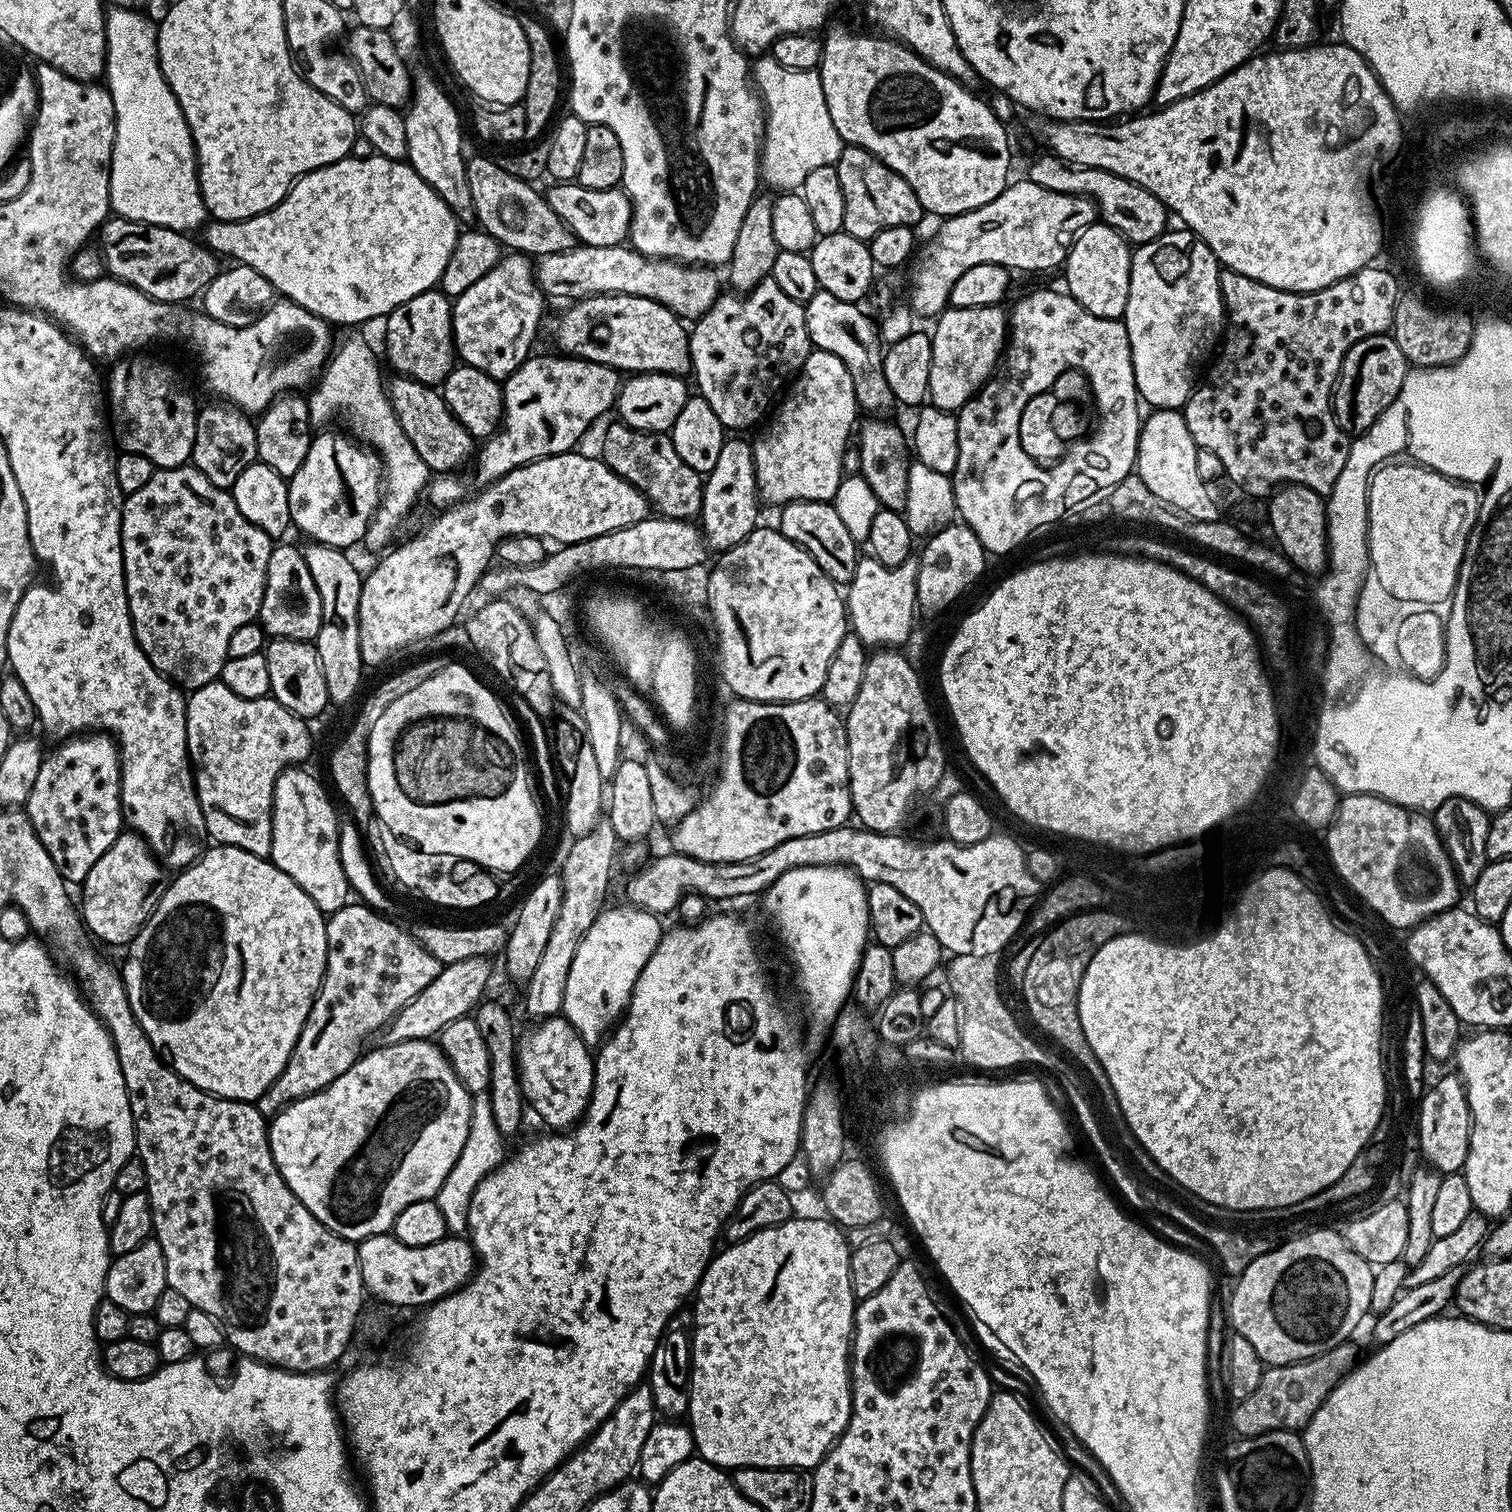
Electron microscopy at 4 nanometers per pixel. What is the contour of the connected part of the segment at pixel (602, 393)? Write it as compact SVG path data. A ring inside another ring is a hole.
M563 354L536 355L529 355L527 362L503 381L504 418L499 429L475 453L477 485L493 484L523 464L573 451L584 431L599 416L613 411L622 383L616 369Z

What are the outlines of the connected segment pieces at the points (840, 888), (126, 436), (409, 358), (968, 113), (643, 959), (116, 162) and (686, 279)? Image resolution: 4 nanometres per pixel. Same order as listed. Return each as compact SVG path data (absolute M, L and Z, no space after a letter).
M839 863L822 866L798 866L786 870L762 893L764 908L768 916L777 924L776 932L780 940L788 944L788 956L796 967L796 984L804 991L804 1008L812 1023L816 1036L827 1037L839 1012L849 1003L856 983L856 971L862 962L864 949L870 943L868 927L868 894L865 881L851 868Z
M128 354L123 358L115 361L111 365L112 377L107 377L106 380L106 408L110 413L110 427L115 440L125 452L133 452L134 454L142 454L142 458L150 458L150 462L156 465L157 469L161 468L178 468L187 465L192 458L192 451L194 450L194 434L196 433L196 413L198 411L198 403L192 397L190 389L184 385L184 380L180 377L180 372L172 364L167 364L164 360L159 360L156 356L136 356L140 354Z
M439 290L423 292L388 313L383 324L384 352L393 373L423 384L443 385L458 360L452 343L452 300Z
M831 28L827 29L828 37L825 35L822 40L824 49L818 71L831 121L834 122L838 134L844 139L845 145L861 148L874 154L886 166L890 166L890 170L906 178L906 182L910 182L910 190L918 194L918 202L924 208L925 213L932 215L933 212L936 218L961 216L963 212L969 212L978 206L986 206L986 202L994 202L994 198L998 198L998 194L1002 194L1002 190L1010 183L1008 167L1012 164L1012 152L1008 149L1008 132L1004 129L1003 122L992 113L991 106L986 101L979 100L974 93L970 92L972 90L969 87L961 84L953 76L947 76L942 70L930 66L921 56L914 54L914 50L910 50L898 40L891 39L884 34L871 36L868 32L851 32L848 28Z
M631 906L623 907L605 907L598 918L594 918L594 926L590 926L582 942L578 942L578 954L574 954L574 962L570 962L570 974L566 977L566 998L562 1015L570 1022L570 1026L574 1026L574 1030L578 1030L580 1037L589 1046L599 1045L623 1017L632 997L634 982L638 982L638 974L642 974L646 962L650 962L650 954L654 954L662 935L661 917L657 913Z
M112 6L107 9L104 18L108 51L104 59L104 76L108 93L114 102L116 119L108 202L115 215L127 220L191 233L192 228L199 229L206 220L202 190L196 173L196 147L192 141L190 126L182 114L182 106L178 106L178 98L174 98L174 90L170 90L160 69L156 49L157 21L142 13L143 11L134 8Z
M580 244L577 247L559 252L558 254L546 254L535 261L536 284L540 287L545 297L569 296L569 301L575 302L586 296L601 296L603 292L614 294L630 294L650 298L688 322L695 322L712 311L713 304L717 303L721 295L720 284L711 267L702 264L682 264L679 260L662 260L655 256L644 256L630 246L615 244L614 246L590 246Z

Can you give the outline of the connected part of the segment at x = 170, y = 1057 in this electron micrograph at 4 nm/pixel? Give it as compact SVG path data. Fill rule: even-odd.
M216 844L205 847L199 858L186 868L179 869L171 877L170 883L165 887L162 898L156 903L156 909L150 918L138 930L131 944L127 945L128 957L122 963L122 975L126 994L130 998L130 1010L134 1010L134 1018L146 1030L146 1038L154 1046L160 1059L168 1067L174 1069L186 1082L198 1086L203 1092L221 1096L227 1100L246 1100L255 1102L259 1096L266 1094L270 1086L282 1074L294 1046L298 1042L298 1034L302 1034L302 1026L310 1014L310 1006L314 1002L316 992L326 970L326 926L328 925L325 913L290 878L290 874L282 874L278 866L271 859L255 856L246 850L238 850L238 846Z

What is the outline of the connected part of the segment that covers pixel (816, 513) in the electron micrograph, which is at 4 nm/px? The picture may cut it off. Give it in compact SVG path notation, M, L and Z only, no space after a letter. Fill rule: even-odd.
M795 500L783 505L779 512L779 532L786 538L790 538L790 542L794 542L802 550L806 550L810 554L810 558L814 558L814 562L818 562L818 566L822 566L824 573L836 585L847 586L854 578L858 559L858 553L856 553L858 542L854 538L850 538L846 525L843 524L842 518L838 518L831 503L823 500Z

